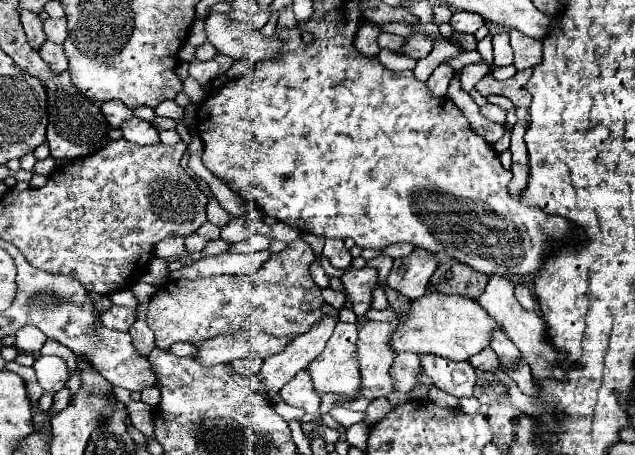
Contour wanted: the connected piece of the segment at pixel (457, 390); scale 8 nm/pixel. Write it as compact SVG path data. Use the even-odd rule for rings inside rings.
M420 355L420 363L424 373L438 389L454 397L470 397L474 393L476 369L466 361L448 361L436 355Z

